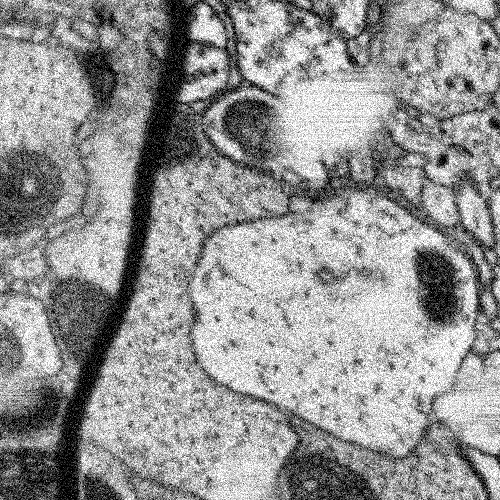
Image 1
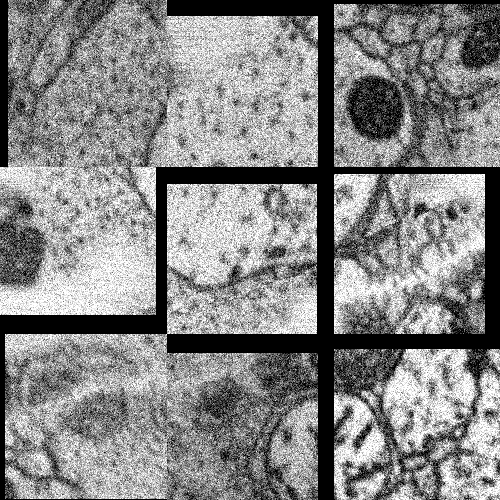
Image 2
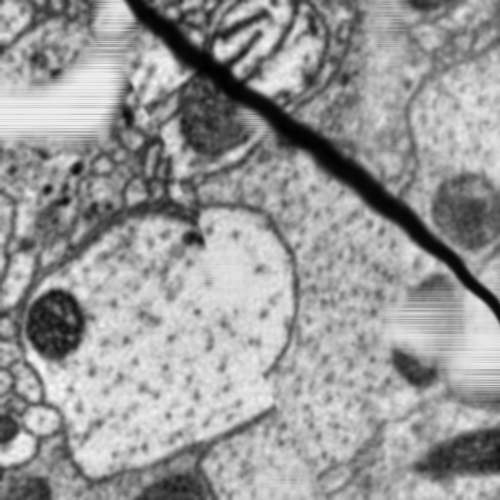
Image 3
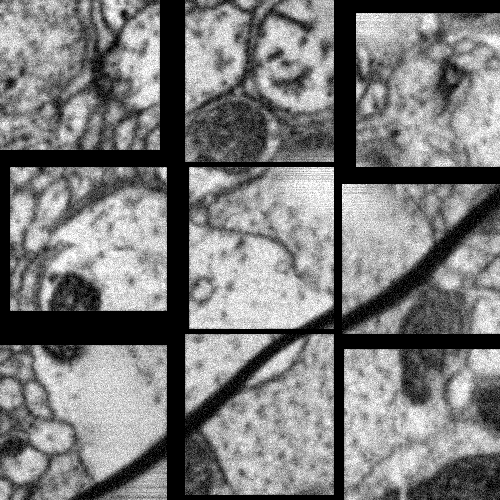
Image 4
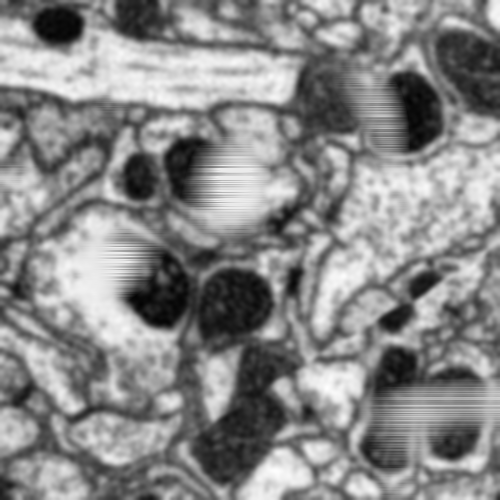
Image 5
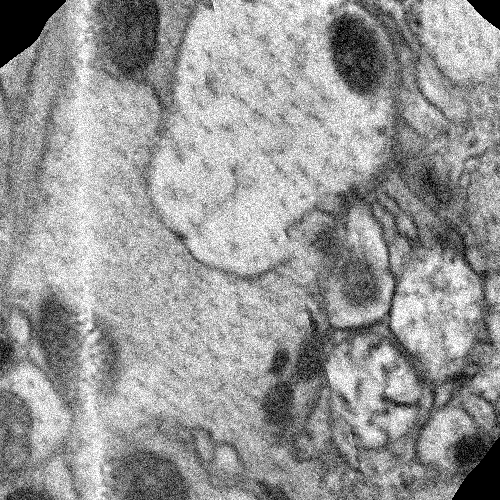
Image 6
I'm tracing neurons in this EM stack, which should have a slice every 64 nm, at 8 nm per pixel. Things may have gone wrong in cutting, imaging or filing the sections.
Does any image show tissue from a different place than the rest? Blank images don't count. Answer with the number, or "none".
5

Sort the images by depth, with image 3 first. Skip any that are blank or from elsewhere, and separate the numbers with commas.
3, 2, 4, 1, 6

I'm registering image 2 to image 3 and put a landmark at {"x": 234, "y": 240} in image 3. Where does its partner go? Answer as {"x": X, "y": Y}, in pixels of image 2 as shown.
{"x": 218, "y": 247}

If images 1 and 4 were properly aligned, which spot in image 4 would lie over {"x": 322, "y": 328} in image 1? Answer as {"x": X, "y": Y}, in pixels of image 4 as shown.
{"x": 206, "y": 343}

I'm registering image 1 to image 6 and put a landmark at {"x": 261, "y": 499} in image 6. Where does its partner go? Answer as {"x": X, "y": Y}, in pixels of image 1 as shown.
{"x": 94, "y": 90}

